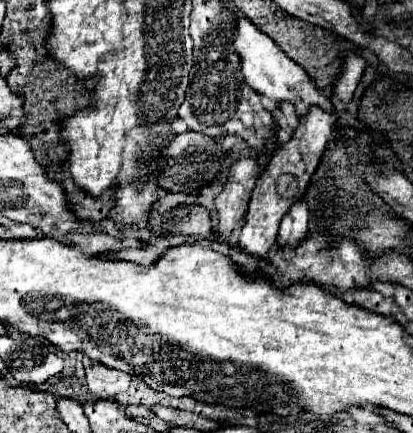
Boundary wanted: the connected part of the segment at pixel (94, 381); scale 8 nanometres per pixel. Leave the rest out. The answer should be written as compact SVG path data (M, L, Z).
M84 356L84 372L90 394L96 400L116 396L118 392L126 392L132 378L130 374L120 370L110 370L104 364L98 364L98 360L90 360L88 356Z

